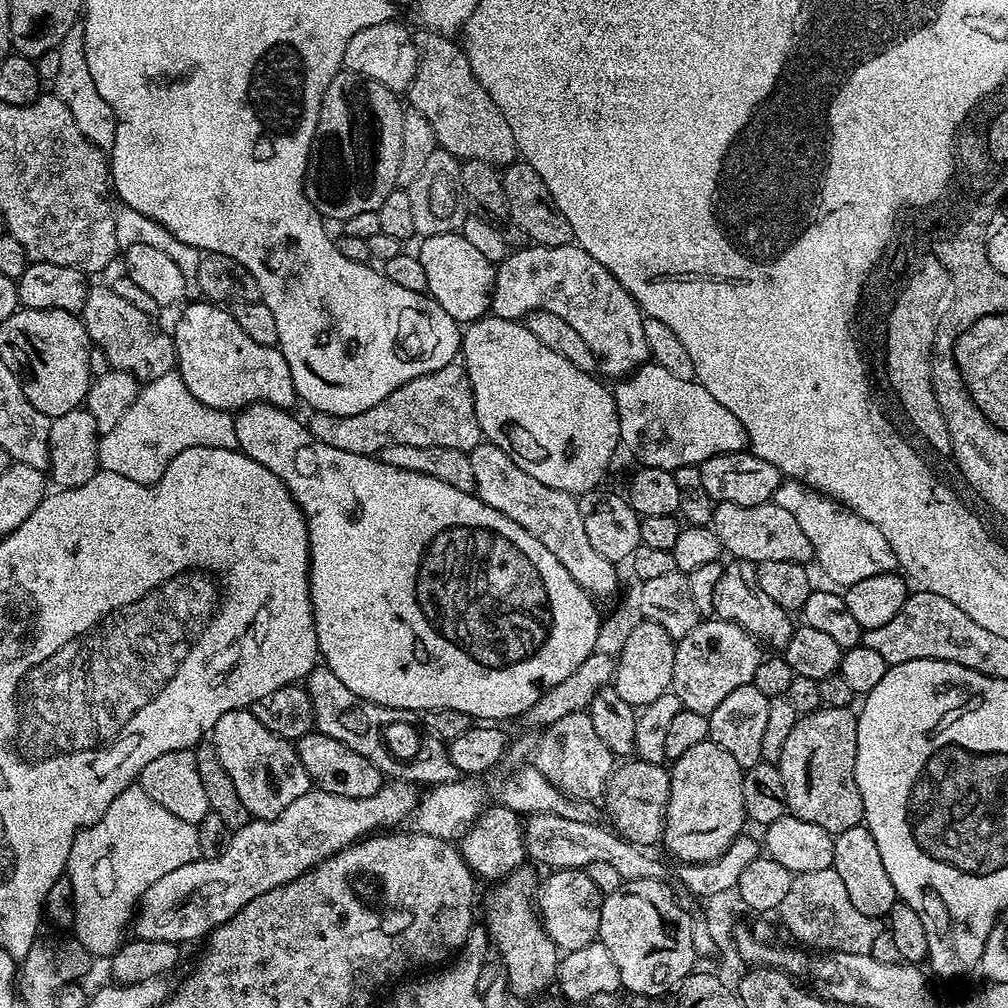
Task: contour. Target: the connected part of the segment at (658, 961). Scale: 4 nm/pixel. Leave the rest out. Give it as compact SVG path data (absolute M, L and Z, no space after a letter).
M663 879L659 880L625 880L623 884L618 886L618 890L614 890L614 894L604 897L602 902L602 922L600 923L599 943L606 946L606 950L610 950L610 955L614 958L614 963L618 965L618 974L620 975L620 987L626 993L633 992L636 996L664 996L668 991L679 989L685 978L692 975L697 967L698 957L694 950L694 938L692 937L693 917L688 917L688 912L682 905L676 901L676 896L672 893L672 888L668 884L664 884Z

